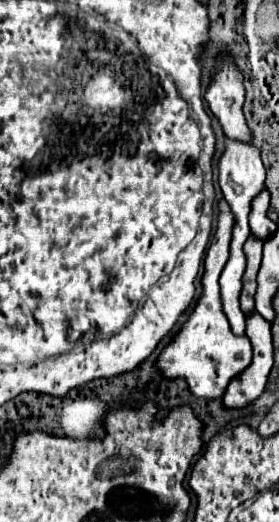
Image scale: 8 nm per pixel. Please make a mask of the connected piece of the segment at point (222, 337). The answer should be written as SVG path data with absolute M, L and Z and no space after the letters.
M224 199L218 201L218 225L216 233L212 239L212 245L206 253L204 259L204 275L202 275L202 295L190 313L188 321L182 325L182 329L172 337L172 341L162 349L162 353L156 359L156 369L164 379L178 379L182 377L190 391L198 397L222 397L226 391L226 385L230 383L232 377L236 377L242 369L250 365L252 359L252 347L246 335L238 337L230 331L228 319L222 313L222 303L220 303L220 287L218 287L218 277L228 261L228 247L230 247L230 237L232 237L232 227L234 227L234 217L230 213L230 207L226 205Z

